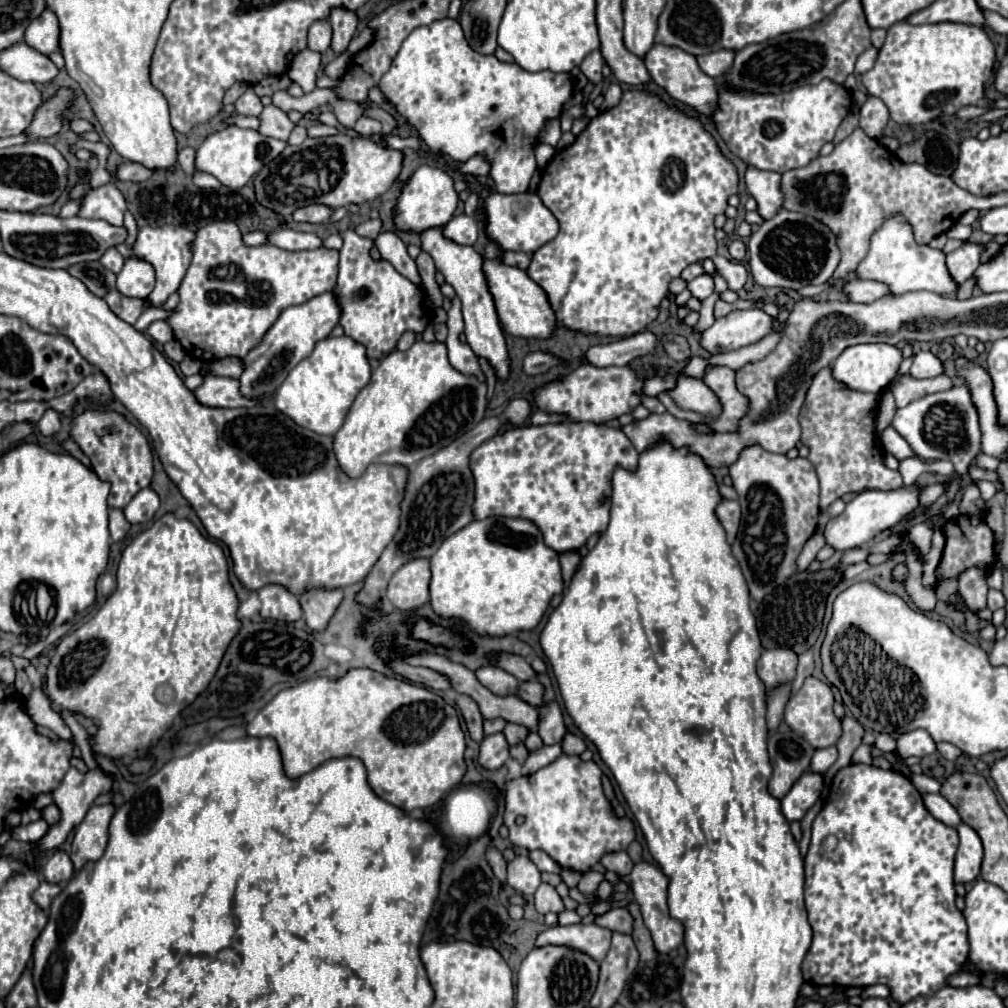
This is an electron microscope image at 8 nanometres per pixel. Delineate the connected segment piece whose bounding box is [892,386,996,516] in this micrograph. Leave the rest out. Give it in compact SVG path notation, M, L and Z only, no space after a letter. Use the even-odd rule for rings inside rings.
M954 386L946 392L928 394L920 400L910 402L908 406L896 410L892 426L898 430L900 436L906 438L906 442L914 448L914 452L922 460L950 460L956 466L956 472L960 474L960 488L950 504L950 512L946 516L956 516L958 506L962 502L962 496L970 484L978 486L984 500L990 500L996 494L996 486L988 480L972 480L968 474L968 468L976 454L980 452L980 426L978 426L978 414L976 408L970 402L970 394L966 386Z

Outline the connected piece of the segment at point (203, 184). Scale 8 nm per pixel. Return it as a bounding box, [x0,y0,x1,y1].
[194,172,220,190]

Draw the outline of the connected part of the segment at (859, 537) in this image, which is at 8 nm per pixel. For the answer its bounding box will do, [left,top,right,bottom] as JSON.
[824,486,920,552]

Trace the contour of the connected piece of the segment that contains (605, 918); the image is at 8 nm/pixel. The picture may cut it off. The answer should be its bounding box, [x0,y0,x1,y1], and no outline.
[594,906,632,934]

